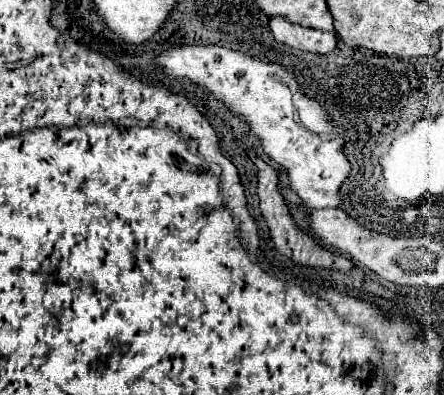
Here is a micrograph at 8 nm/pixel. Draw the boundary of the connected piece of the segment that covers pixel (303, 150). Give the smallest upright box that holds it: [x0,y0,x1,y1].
[155,45,351,209]

